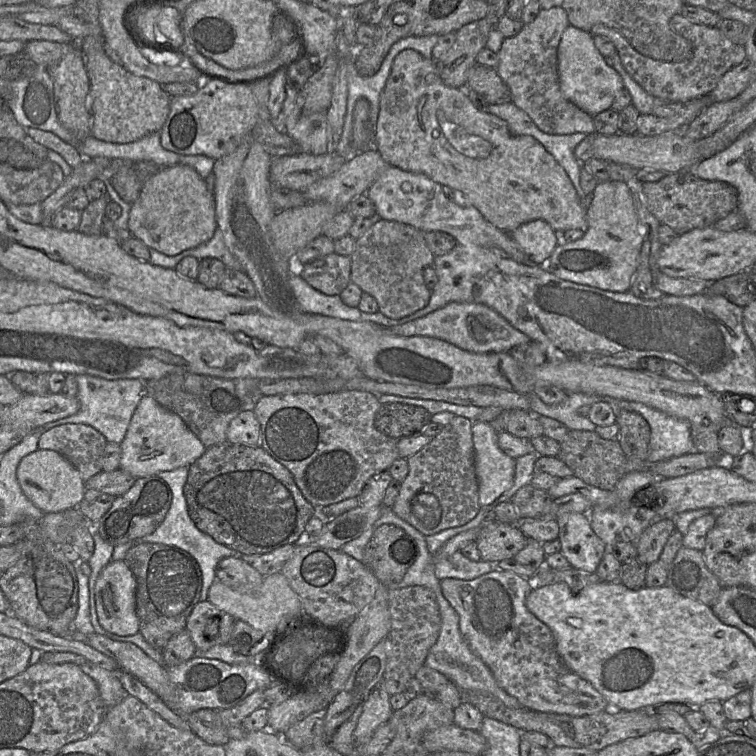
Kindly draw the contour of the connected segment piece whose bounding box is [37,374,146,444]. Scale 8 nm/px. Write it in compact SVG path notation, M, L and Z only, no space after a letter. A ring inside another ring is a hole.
M88 374L76 375L76 381L79 411L74 415L50 422L37 431L41 433L64 424L86 424L100 432L107 442L121 444L133 413L140 399L146 394L146 382L141 379L108 380Z

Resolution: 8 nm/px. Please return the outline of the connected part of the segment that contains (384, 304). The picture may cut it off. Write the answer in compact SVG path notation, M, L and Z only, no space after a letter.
M379 220L360 238L350 256L351 282L373 296L379 312L391 319L400 319L427 306L431 296L424 282L423 270L436 257L426 245L424 233L397 221Z

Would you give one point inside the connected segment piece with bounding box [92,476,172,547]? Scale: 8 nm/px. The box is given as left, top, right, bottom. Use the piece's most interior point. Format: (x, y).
(138, 512)

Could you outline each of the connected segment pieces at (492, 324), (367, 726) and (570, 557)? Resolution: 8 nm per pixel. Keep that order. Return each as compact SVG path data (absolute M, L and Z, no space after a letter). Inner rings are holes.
M451 302L424 317L402 325L390 326L389 329L398 336L437 338L473 353L509 352L514 347L531 341L526 334L514 328L495 310L476 303Z
M381 681L369 695L363 706L357 726L352 734L354 750L366 744L374 731L383 723L389 721L393 710L390 705L390 695Z
M567 512L558 516L560 553L572 568L596 572L604 554L609 550L595 534L588 514Z

